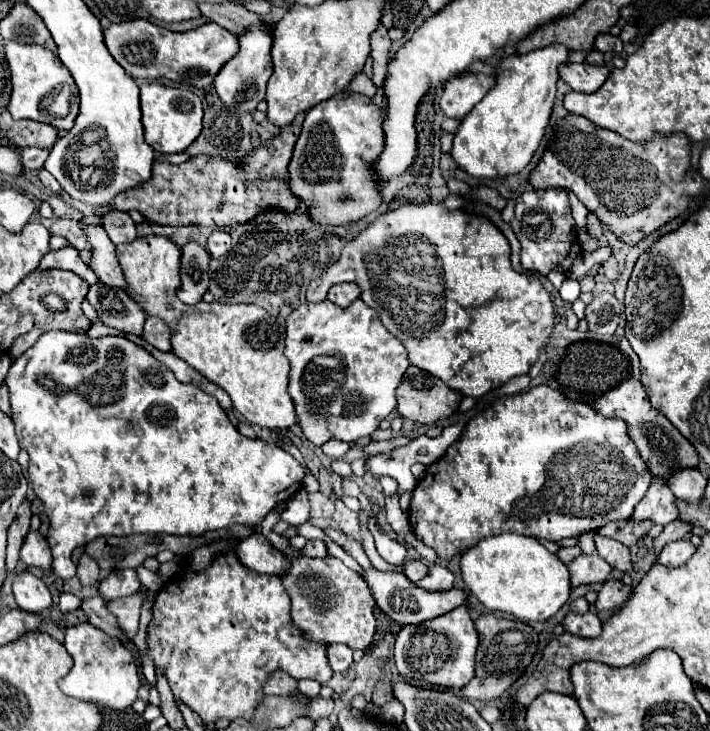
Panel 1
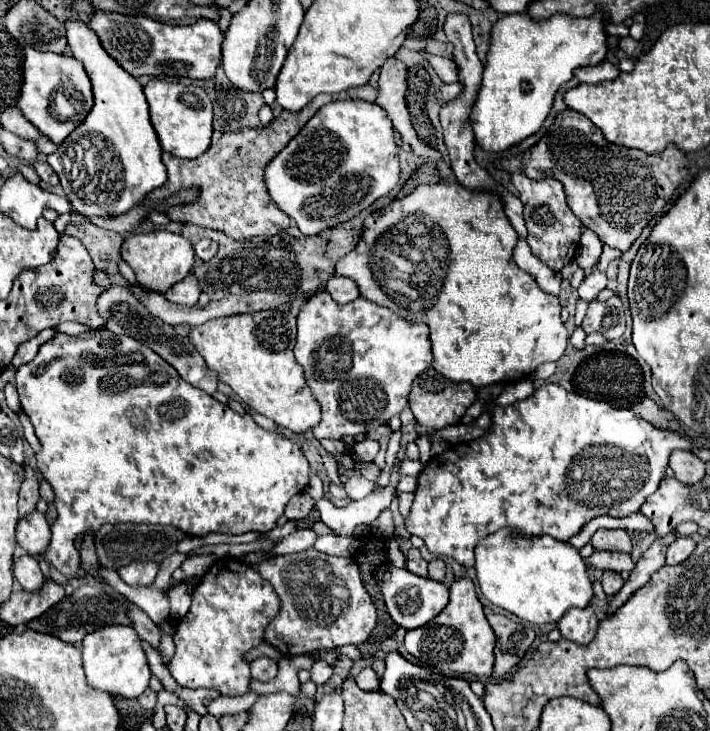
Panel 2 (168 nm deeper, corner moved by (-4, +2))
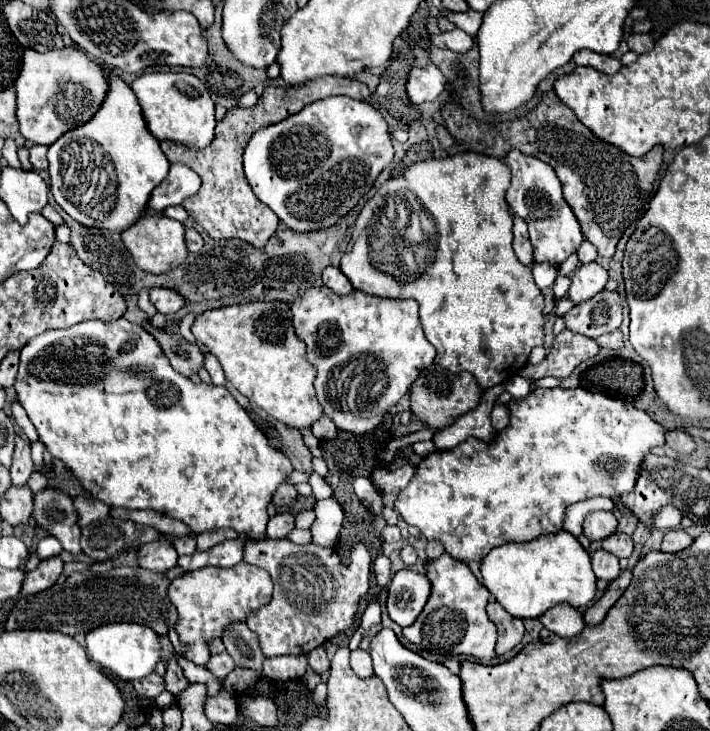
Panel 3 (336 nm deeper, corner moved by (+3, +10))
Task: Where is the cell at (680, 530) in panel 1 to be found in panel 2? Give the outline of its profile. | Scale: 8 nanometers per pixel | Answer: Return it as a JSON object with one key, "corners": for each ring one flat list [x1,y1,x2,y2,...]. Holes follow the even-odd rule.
{"corners":[[670,532,666,538,662,536,662,538,656,538,656,540,652,542,652,546,650,546,650,548,642,554,642,558,636,562,636,568,630,572,630,576,628,576,628,580,624,582,622,590,620,590,618,594,614,594,614,598,612,598,612,602,610,602,608,614,610,614,610,612,616,612,636,590,640,590,640,588,650,580,650,576,652,576,658,568,664,566,666,548,668,548,674,540,676,540,676,534]]}

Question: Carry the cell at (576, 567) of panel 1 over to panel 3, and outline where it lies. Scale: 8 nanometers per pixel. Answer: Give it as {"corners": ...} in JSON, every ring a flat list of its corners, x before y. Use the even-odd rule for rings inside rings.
{"corners":[[615,532,603,540,603,548,607,548,607,552,613,552,617,558,629,558,633,552,633,538]]}

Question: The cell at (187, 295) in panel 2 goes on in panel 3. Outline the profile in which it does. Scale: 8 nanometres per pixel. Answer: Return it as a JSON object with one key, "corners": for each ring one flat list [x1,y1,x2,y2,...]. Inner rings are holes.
{"corners":[[167,288,149,290,149,298,151,298,151,304,157,308,157,312,161,312,165,316,175,314,185,304,185,300,177,292,171,292]]}

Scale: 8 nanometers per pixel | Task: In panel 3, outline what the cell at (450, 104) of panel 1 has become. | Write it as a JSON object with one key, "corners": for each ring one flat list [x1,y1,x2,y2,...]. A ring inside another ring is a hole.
{"corners":[[429,62,423,68,411,68,411,72,407,74,405,92,411,104,421,104,435,100,445,90,445,84,447,78,443,76,443,72,433,62]]}

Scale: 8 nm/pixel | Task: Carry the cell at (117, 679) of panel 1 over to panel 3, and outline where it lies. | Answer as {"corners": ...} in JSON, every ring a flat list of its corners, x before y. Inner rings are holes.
{"corners":[[105,624,103,628,95,628,87,634,87,654,89,658,105,668,107,672,123,678,137,680,155,670,161,660,161,644,159,636,141,624]]}

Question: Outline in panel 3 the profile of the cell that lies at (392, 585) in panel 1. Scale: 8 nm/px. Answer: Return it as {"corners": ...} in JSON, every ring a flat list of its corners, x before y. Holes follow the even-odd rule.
{"corners":[[409,568,399,570,389,584,389,596,387,596,387,612,393,622,397,622,401,628,411,626,419,612,423,610,423,604,427,602,427,596,431,594,431,584,423,574,417,574]]}

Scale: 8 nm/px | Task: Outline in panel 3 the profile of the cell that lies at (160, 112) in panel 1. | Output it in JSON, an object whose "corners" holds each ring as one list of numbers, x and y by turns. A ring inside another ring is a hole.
{"corners":[[147,72,141,74,131,90,137,96,145,124,157,140,171,140,185,146,205,148,215,138,215,104,205,84,189,72]]}

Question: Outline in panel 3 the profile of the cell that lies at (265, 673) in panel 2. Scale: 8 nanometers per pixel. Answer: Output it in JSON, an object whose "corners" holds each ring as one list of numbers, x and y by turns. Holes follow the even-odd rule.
{"corners":[[233,622,223,630,221,636,229,656,233,658,233,662,237,666,243,668,251,668,255,672,261,672,261,664,265,660,257,636,249,630,249,626,245,622]]}

